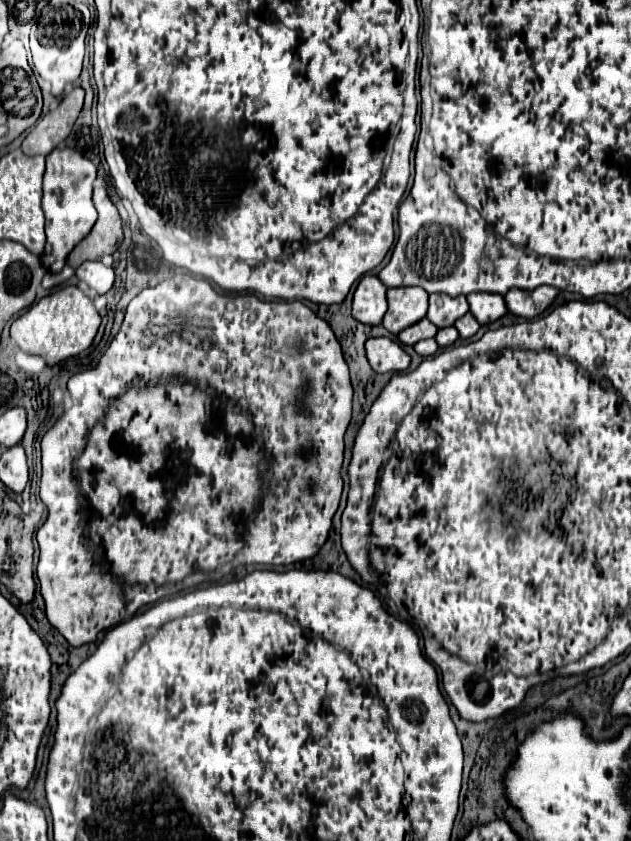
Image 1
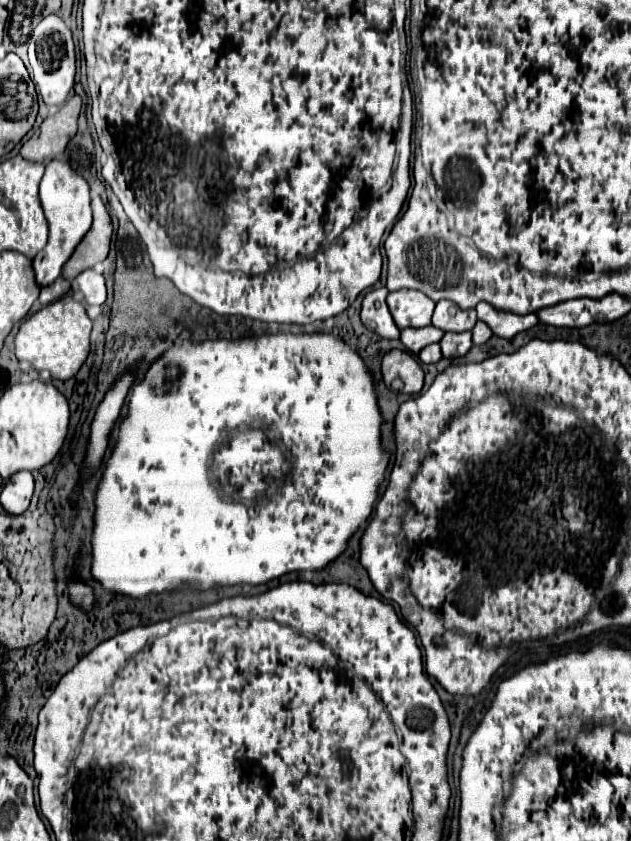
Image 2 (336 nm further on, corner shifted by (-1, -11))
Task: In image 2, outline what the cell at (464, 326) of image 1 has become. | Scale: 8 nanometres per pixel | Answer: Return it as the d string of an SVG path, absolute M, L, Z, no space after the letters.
M478 321L478 323L474 325L474 329L472 329L472 341L474 341L474 345L486 343L490 337L492 337L490 327L488 327L484 321Z

